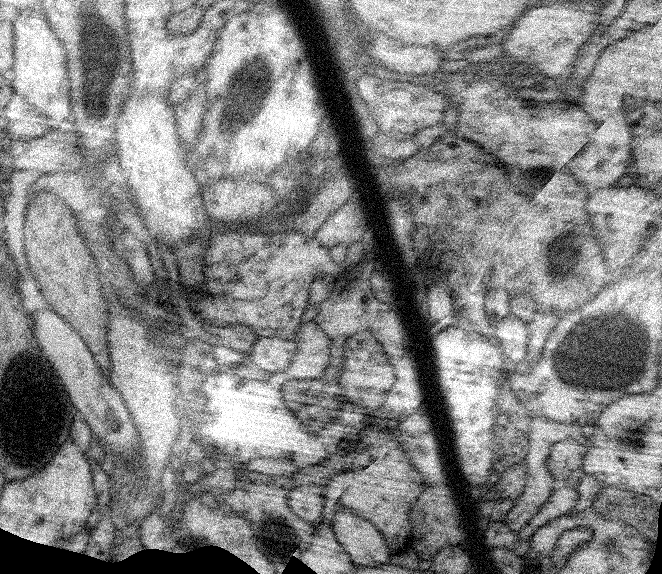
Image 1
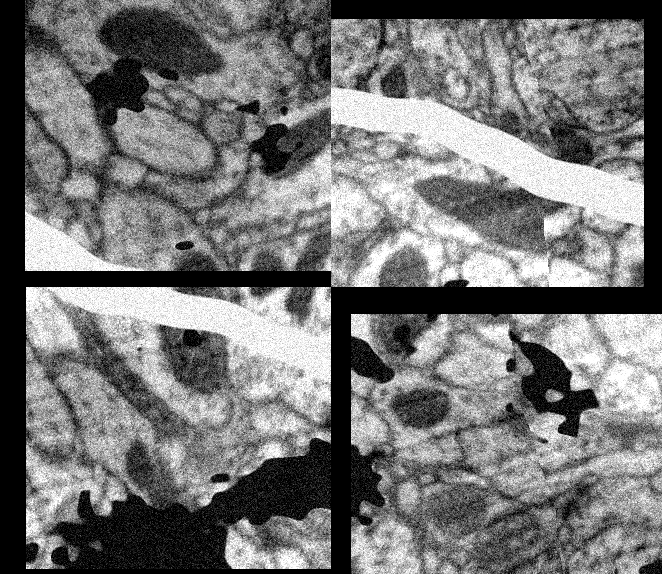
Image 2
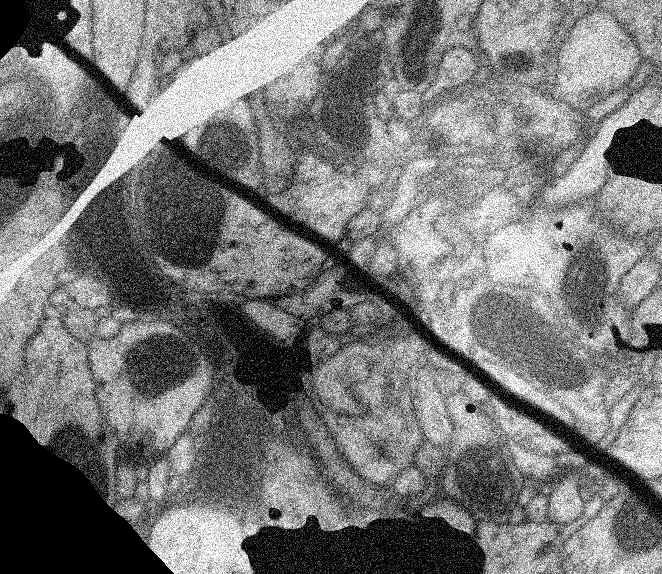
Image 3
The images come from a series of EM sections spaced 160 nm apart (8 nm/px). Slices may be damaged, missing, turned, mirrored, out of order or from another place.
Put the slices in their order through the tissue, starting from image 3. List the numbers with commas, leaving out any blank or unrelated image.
3, 2, 1

